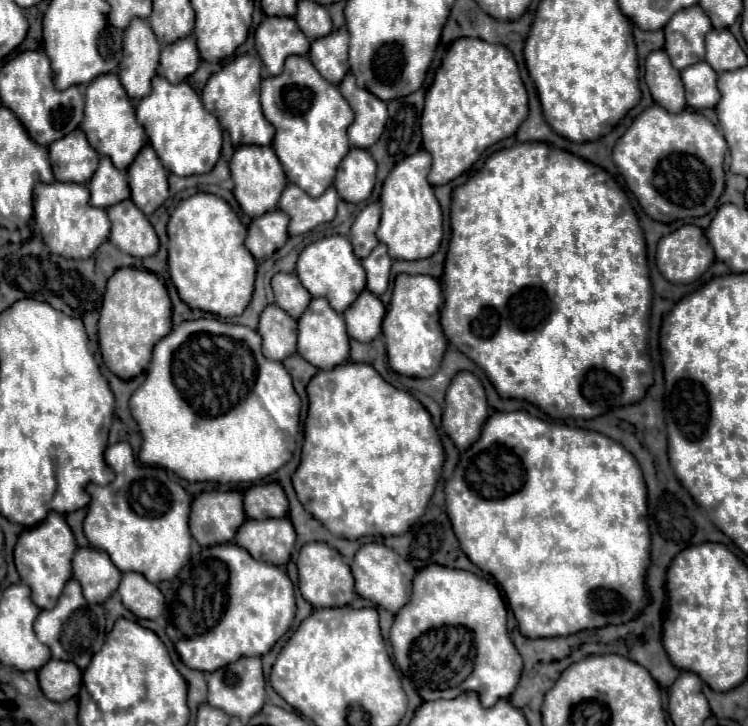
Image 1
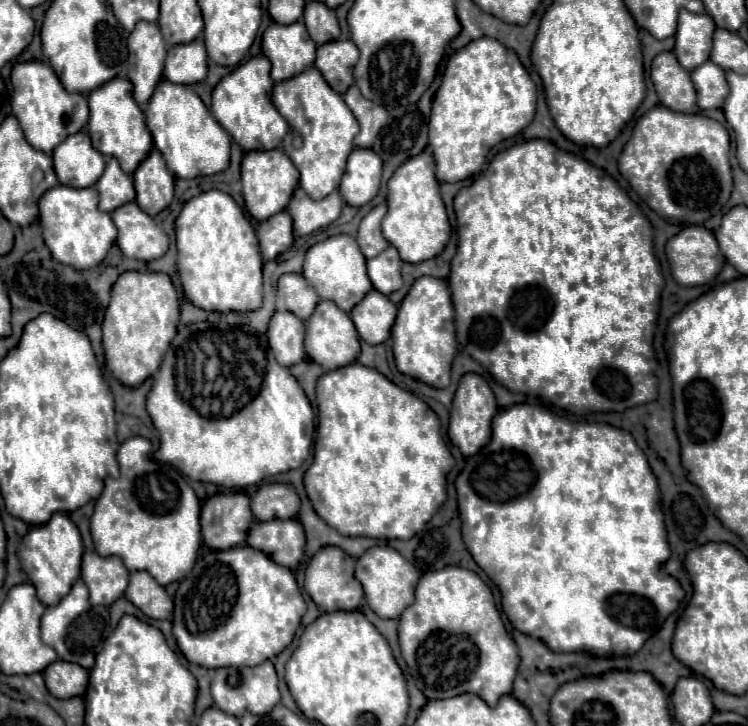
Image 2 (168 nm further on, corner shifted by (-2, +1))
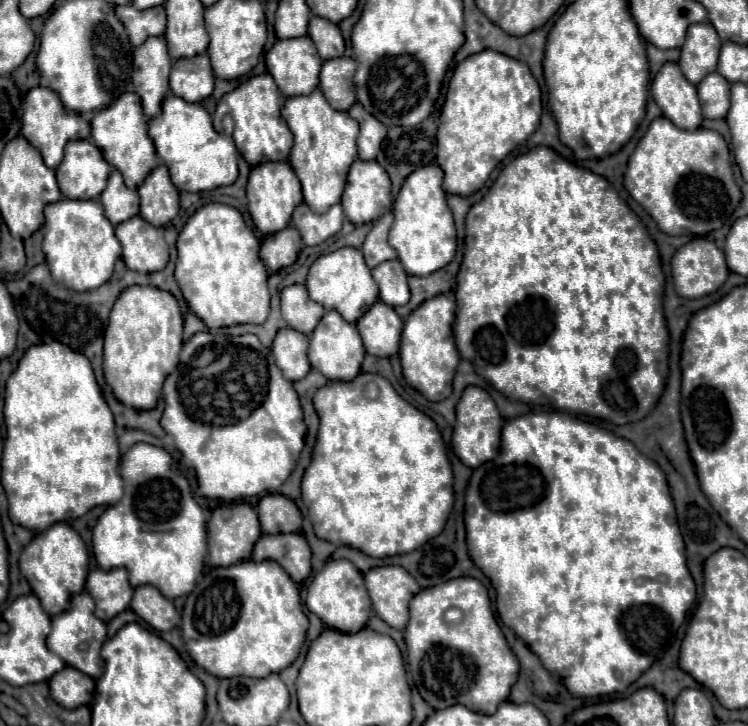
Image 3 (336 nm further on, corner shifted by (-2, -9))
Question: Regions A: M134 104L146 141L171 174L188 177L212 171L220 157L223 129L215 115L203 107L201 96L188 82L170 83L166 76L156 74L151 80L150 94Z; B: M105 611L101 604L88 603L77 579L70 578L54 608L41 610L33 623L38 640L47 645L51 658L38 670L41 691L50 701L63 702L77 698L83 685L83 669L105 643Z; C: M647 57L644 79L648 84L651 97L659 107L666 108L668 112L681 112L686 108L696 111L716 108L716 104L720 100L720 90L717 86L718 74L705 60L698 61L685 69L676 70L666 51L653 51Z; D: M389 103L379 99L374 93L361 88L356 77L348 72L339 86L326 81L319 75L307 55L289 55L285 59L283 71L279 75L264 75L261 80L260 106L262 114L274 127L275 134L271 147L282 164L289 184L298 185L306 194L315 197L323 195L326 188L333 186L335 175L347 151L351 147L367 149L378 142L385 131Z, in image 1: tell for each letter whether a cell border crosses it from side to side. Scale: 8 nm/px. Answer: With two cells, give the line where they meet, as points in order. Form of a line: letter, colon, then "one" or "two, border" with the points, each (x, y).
A: one
B: two, border (51, 658), (71, 661), (82, 670)
C: two, border (681, 70), (680, 77), (687, 107)
D: two, border (339, 86), (338, 90), (354, 113), (353, 121), (346, 129), (346, 138), (351, 146)

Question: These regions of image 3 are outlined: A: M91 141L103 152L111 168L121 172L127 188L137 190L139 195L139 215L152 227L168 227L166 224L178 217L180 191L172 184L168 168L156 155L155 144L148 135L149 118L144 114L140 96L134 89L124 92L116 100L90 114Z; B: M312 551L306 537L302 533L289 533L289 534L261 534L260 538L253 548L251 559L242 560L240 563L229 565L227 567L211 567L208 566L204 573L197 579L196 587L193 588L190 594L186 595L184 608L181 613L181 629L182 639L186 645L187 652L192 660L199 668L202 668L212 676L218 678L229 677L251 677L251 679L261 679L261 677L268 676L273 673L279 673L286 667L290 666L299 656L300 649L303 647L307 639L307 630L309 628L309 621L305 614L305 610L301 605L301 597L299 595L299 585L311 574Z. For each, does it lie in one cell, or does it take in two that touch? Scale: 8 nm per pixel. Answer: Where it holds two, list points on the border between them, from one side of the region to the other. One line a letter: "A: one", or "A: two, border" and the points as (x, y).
A: two, border (160, 162), (145, 176), (137, 189)
B: two, border (251, 559), (256, 561), (273, 559), (298, 585)

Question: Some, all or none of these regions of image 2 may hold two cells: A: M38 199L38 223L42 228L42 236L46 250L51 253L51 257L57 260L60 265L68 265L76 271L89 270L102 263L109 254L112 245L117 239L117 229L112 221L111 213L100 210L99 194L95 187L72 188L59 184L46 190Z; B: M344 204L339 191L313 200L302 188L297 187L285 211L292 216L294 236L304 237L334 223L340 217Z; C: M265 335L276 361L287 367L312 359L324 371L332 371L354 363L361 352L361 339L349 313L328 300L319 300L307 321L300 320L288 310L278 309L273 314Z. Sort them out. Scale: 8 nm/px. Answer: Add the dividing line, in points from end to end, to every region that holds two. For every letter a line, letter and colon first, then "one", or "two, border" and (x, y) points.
A: one
B: one
C: two, border (305, 321), (303, 345), (307, 358)

